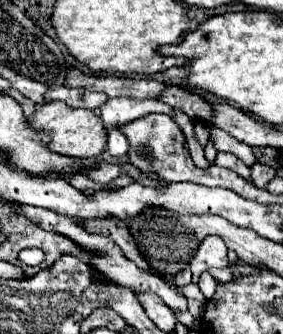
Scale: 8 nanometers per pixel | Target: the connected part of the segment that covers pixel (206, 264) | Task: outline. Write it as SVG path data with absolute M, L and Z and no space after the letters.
M206 237L202 241L202 247L198 247L198 255L194 255L194 259L190 261L190 269L192 269L192 281L196 283L198 275L202 271L214 269L214 267L228 267L228 259L226 259L226 245L220 237Z

